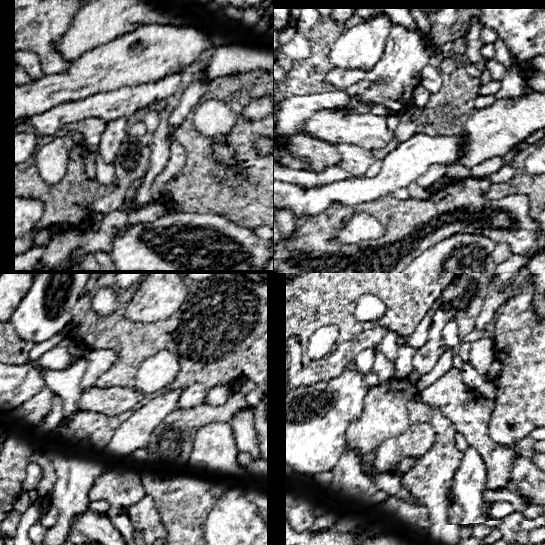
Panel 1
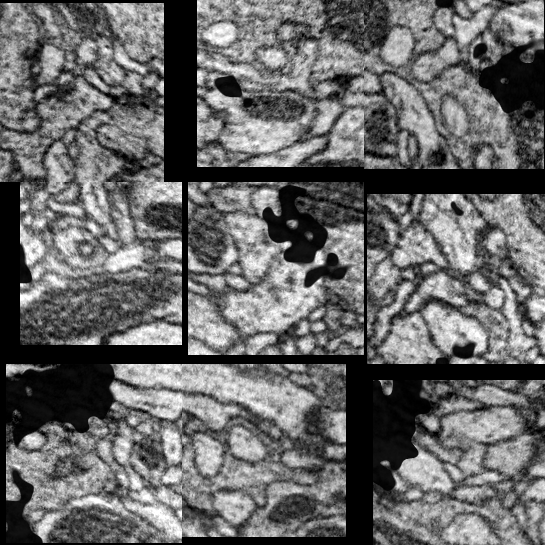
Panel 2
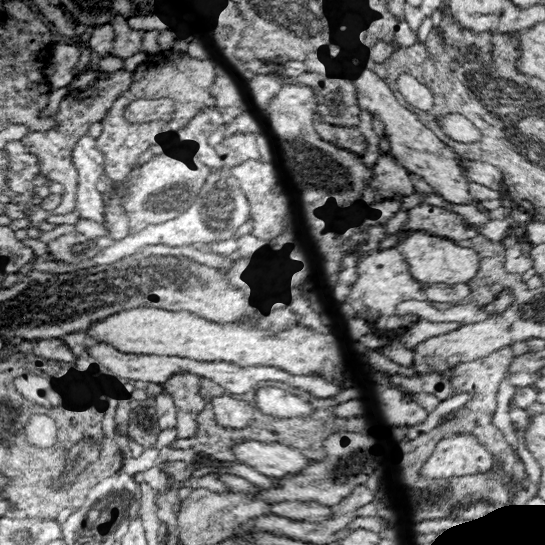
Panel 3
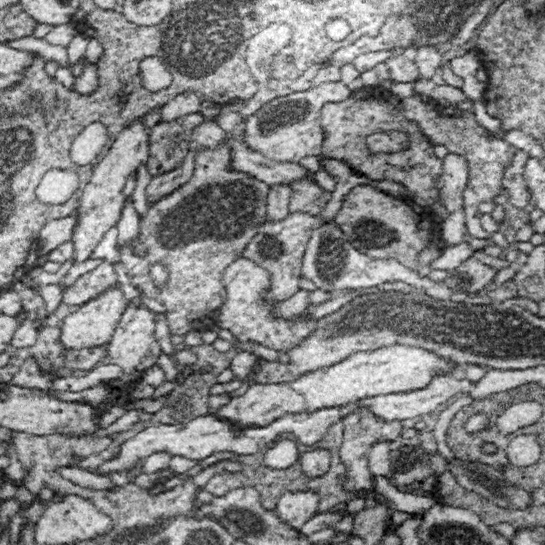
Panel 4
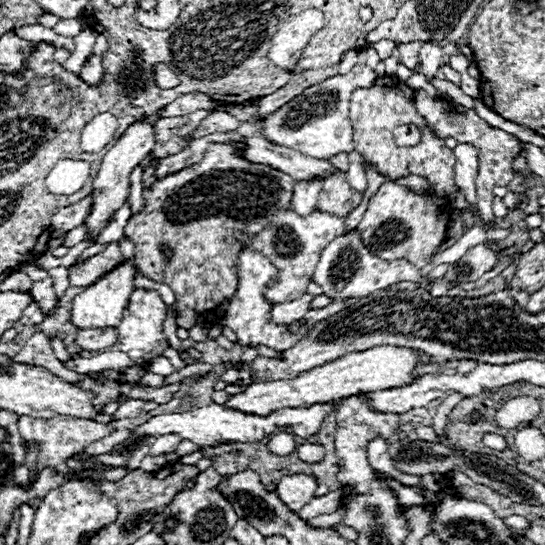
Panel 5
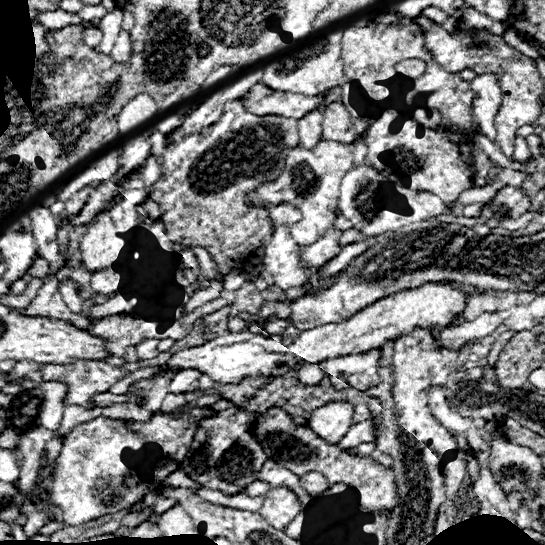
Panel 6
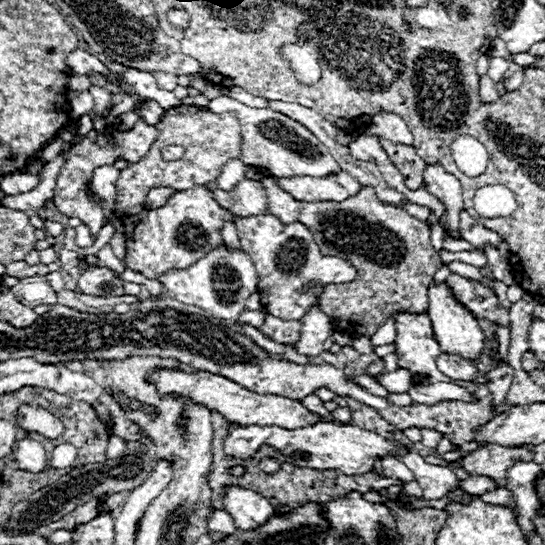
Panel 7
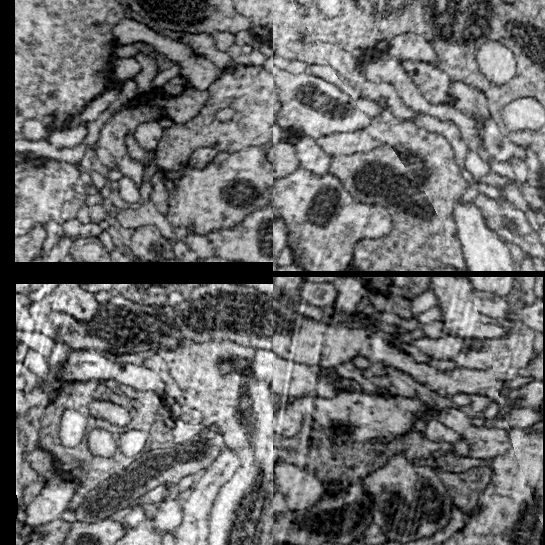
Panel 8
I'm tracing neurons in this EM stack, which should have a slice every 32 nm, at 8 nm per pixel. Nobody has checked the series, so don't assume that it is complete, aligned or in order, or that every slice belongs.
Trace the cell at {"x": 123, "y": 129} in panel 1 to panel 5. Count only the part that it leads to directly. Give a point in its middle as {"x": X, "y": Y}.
{"x": 379, "y": 461}

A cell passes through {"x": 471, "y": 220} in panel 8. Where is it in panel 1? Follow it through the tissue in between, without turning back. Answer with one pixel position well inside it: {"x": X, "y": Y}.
{"x": 361, "y": 48}

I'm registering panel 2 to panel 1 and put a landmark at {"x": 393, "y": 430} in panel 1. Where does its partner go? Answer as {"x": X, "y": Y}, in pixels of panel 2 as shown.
{"x": 134, "y": 132}

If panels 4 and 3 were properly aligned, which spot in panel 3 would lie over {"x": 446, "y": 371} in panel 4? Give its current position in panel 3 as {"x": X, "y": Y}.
{"x": 102, "y": 335}

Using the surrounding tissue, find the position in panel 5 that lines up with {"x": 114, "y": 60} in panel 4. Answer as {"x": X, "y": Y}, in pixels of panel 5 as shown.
{"x": 122, "y": 58}

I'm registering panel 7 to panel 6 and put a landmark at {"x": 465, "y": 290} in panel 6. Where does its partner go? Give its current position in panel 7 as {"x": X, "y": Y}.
{"x": 139, "y": 366}

